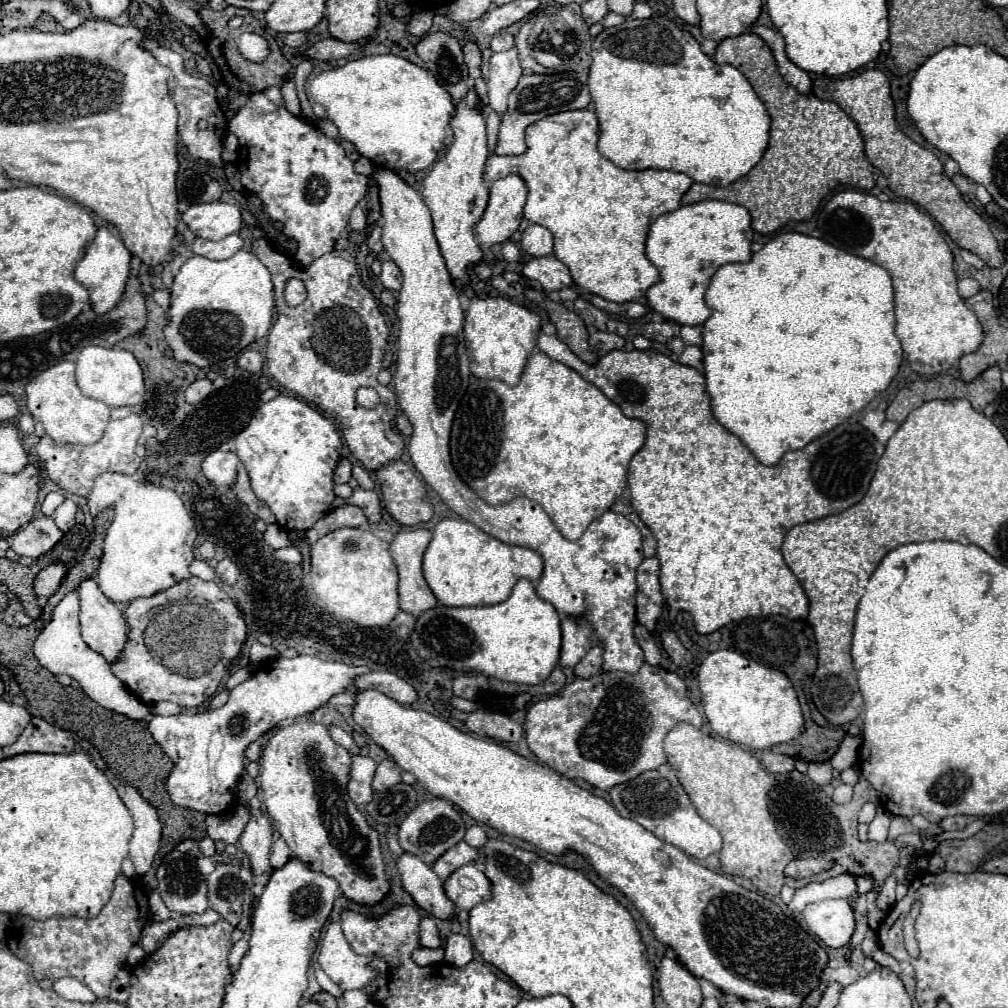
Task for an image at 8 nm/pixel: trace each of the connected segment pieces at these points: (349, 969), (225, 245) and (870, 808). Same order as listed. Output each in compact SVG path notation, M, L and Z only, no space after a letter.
M329 923L319 943L317 961L321 969L343 989L363 989L379 973L371 967L371 959L355 953L347 943L339 923Z
M229 235L221 241L207 241L207 239L195 239L193 241L193 253L207 257L207 259L229 259L243 247L243 239L239 235Z
M865 803L861 807L861 813L859 813L859 823L867 823L869 825L875 819L875 815L877 815L877 805L875 803Z

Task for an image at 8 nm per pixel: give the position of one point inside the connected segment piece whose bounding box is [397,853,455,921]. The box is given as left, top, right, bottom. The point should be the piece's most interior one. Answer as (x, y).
(426, 888)

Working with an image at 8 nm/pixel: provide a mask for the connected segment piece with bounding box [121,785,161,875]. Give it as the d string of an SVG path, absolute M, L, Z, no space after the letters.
M127 785L121 801L131 811L135 821L135 833L129 845L129 859L133 861L137 875L143 875L149 871L160 847L161 821L155 807L149 805L135 787Z

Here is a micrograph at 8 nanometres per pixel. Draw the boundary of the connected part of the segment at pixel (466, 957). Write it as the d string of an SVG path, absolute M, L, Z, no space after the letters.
M451 935L445 941L445 961L455 967L463 967L473 959L473 945L465 935Z

